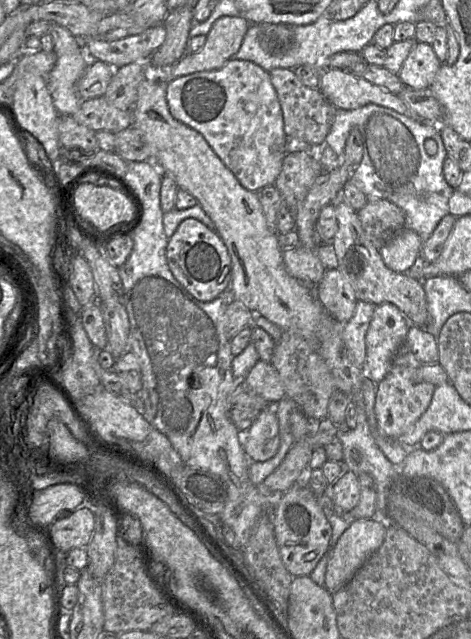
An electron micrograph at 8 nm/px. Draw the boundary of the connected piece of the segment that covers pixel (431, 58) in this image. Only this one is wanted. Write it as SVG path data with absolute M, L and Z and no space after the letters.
M417 42L405 59L398 77L412 89L429 89L441 65L432 45Z

